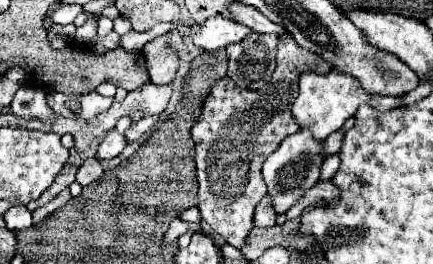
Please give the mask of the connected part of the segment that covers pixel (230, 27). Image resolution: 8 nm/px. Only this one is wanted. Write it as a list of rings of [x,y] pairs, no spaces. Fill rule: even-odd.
[[[216,17],[216,19],[208,19],[200,27],[200,31],[194,35],[194,43],[206,51],[218,51],[228,45],[240,43],[242,39],[246,39],[252,33],[256,33],[252,27],[240,25],[230,19]]]

